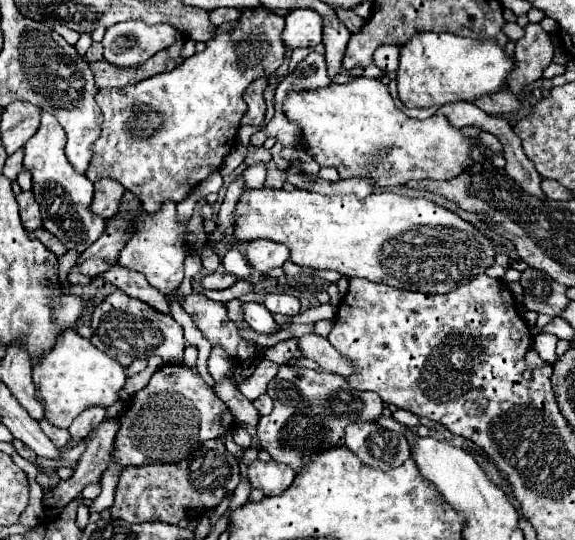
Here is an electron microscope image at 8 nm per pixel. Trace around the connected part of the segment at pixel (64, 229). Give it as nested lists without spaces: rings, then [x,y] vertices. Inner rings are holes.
[[[41,111],[41,125],[23,149],[23,165],[33,175],[33,195],[41,205],[43,227],[51,231],[67,249],[75,249],[81,253],[85,247],[97,241],[97,237],[105,231],[107,221],[99,215],[93,215],[89,209],[89,203],[93,199],[93,183],[85,175],[75,173],[69,165],[63,151],[65,131],[57,123],[57,117],[47,111]]]

